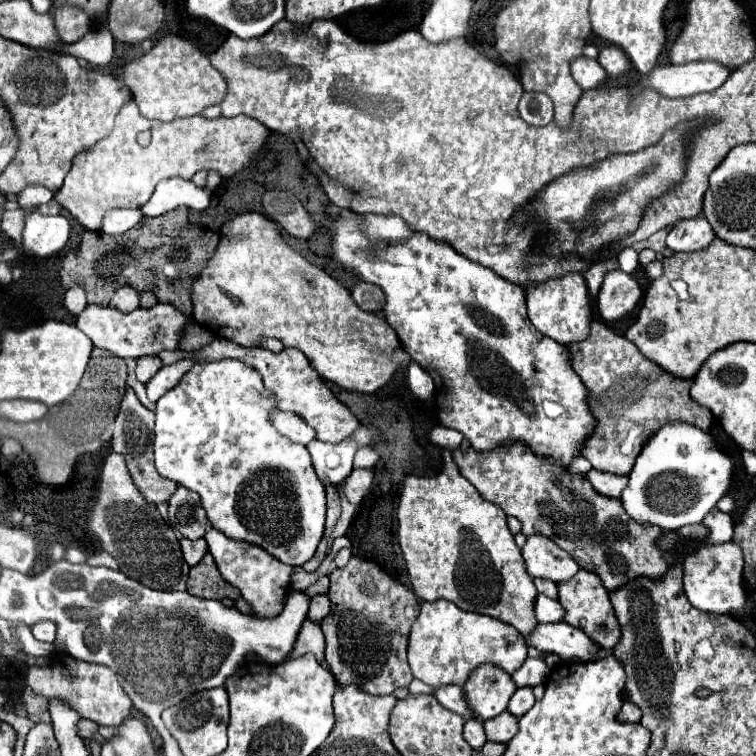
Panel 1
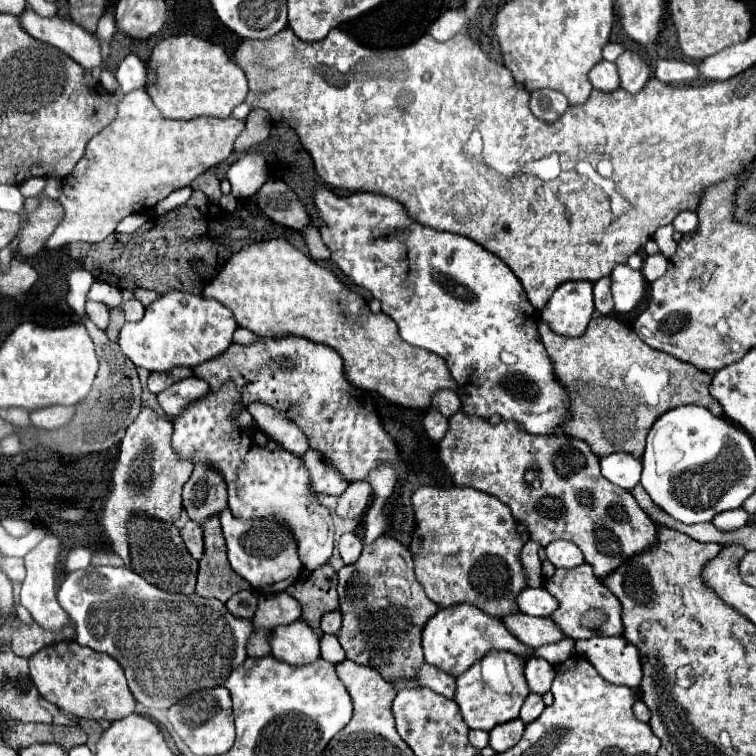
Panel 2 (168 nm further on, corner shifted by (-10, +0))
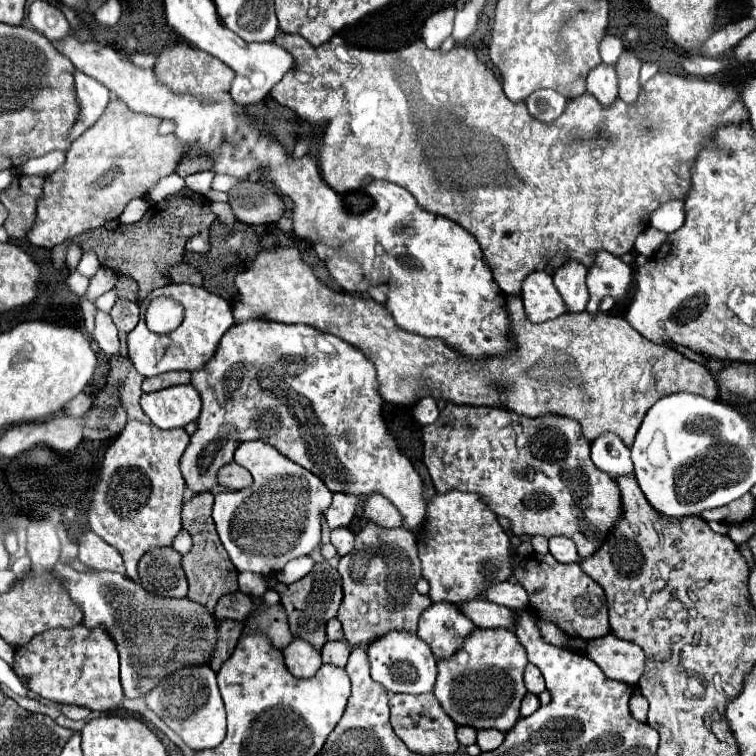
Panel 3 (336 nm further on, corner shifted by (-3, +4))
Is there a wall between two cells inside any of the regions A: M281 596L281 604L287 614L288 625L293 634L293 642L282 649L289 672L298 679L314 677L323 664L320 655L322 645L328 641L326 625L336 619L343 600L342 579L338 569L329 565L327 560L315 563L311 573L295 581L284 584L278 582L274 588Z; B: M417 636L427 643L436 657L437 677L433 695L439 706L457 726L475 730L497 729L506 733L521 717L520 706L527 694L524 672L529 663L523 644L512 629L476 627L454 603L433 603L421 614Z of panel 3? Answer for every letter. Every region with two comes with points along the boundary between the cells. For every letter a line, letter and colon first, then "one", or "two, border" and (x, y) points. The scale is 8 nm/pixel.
A: two, border (293, 638), (303, 638), (319, 650)
B: two, border (476, 628), (452, 654), (436, 660)

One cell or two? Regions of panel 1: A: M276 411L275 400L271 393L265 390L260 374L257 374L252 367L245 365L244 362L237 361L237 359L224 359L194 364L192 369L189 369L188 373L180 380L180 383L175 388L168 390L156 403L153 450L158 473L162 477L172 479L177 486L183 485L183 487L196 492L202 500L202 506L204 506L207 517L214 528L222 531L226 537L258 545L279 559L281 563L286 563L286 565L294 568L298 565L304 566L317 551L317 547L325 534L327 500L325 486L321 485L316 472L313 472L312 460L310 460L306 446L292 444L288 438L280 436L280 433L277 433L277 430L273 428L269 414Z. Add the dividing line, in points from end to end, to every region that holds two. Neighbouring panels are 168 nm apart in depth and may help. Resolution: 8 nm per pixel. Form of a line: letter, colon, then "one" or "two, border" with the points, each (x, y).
A: one

